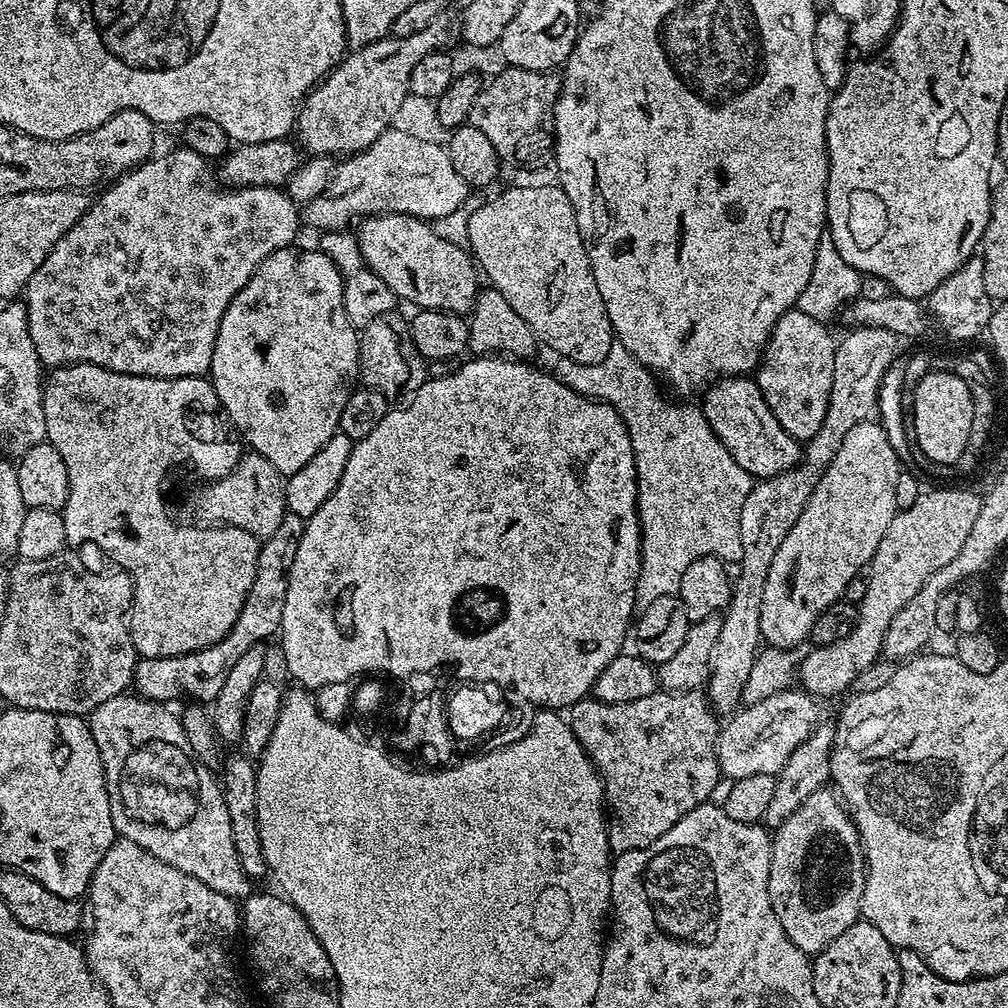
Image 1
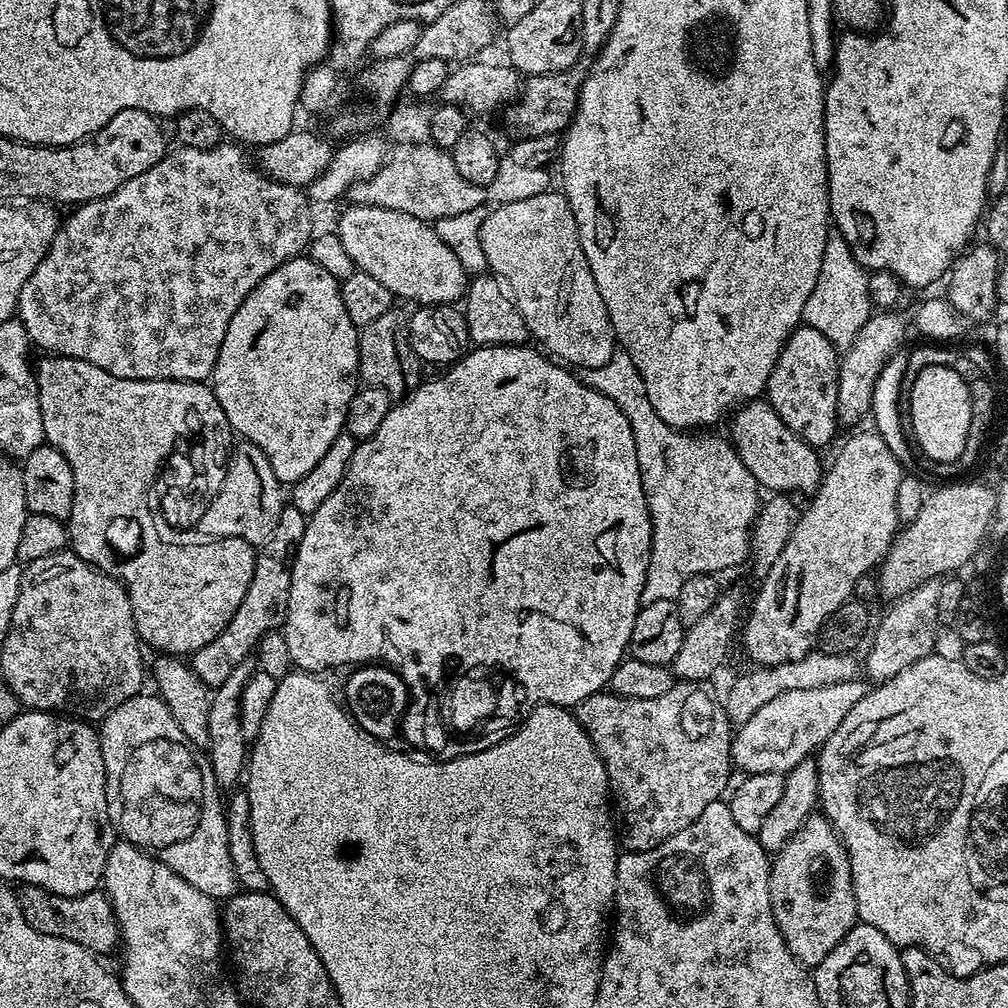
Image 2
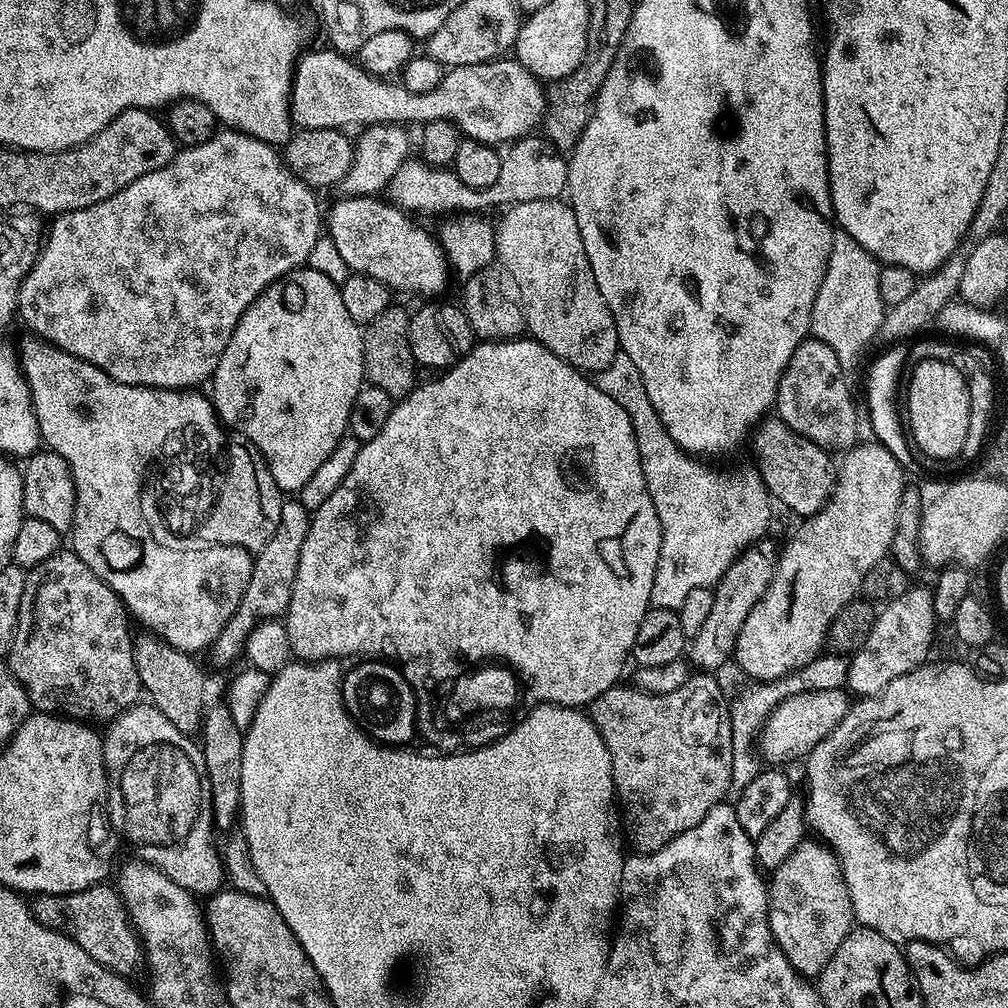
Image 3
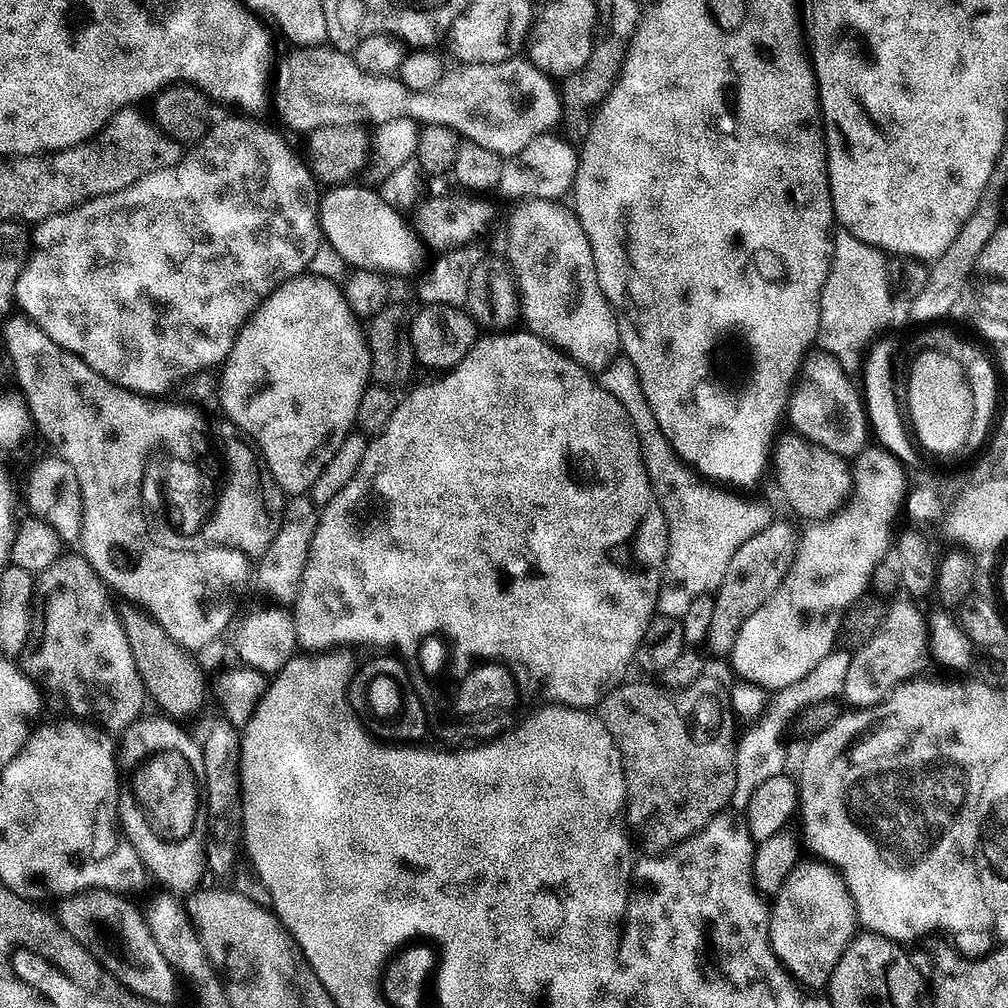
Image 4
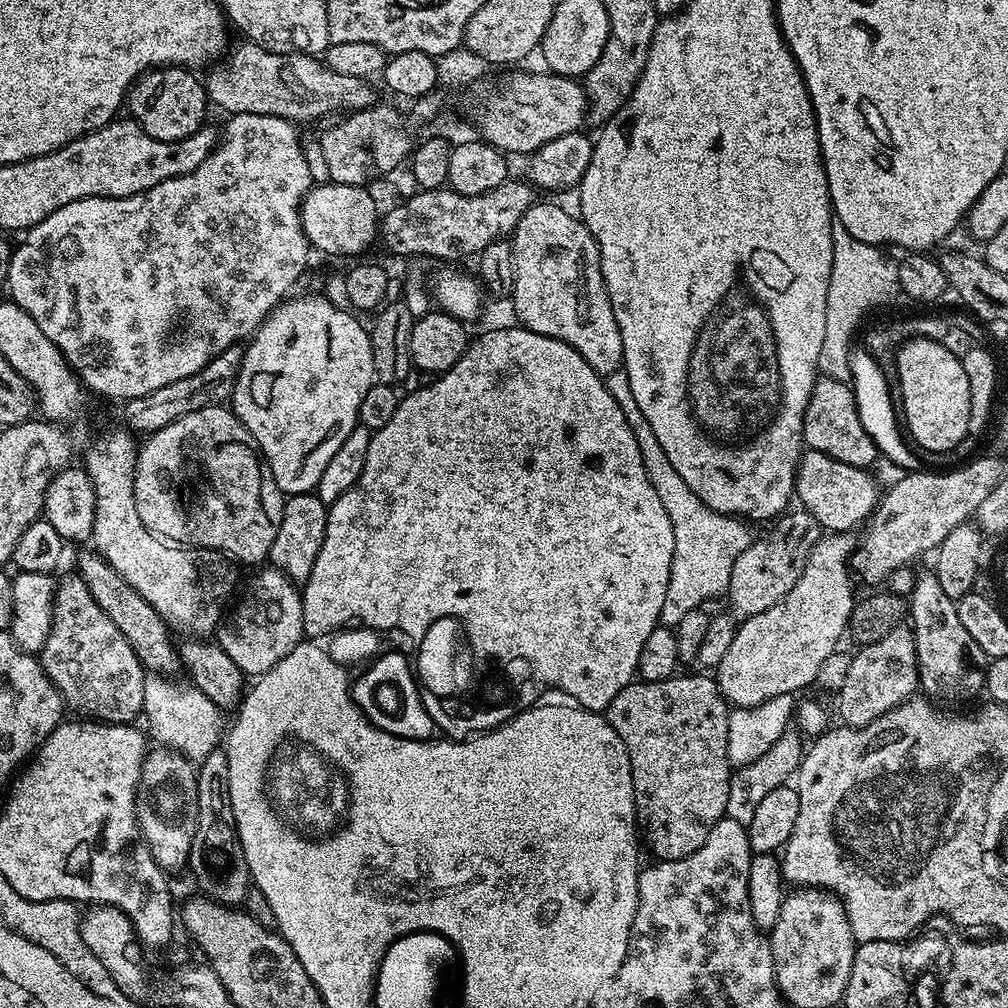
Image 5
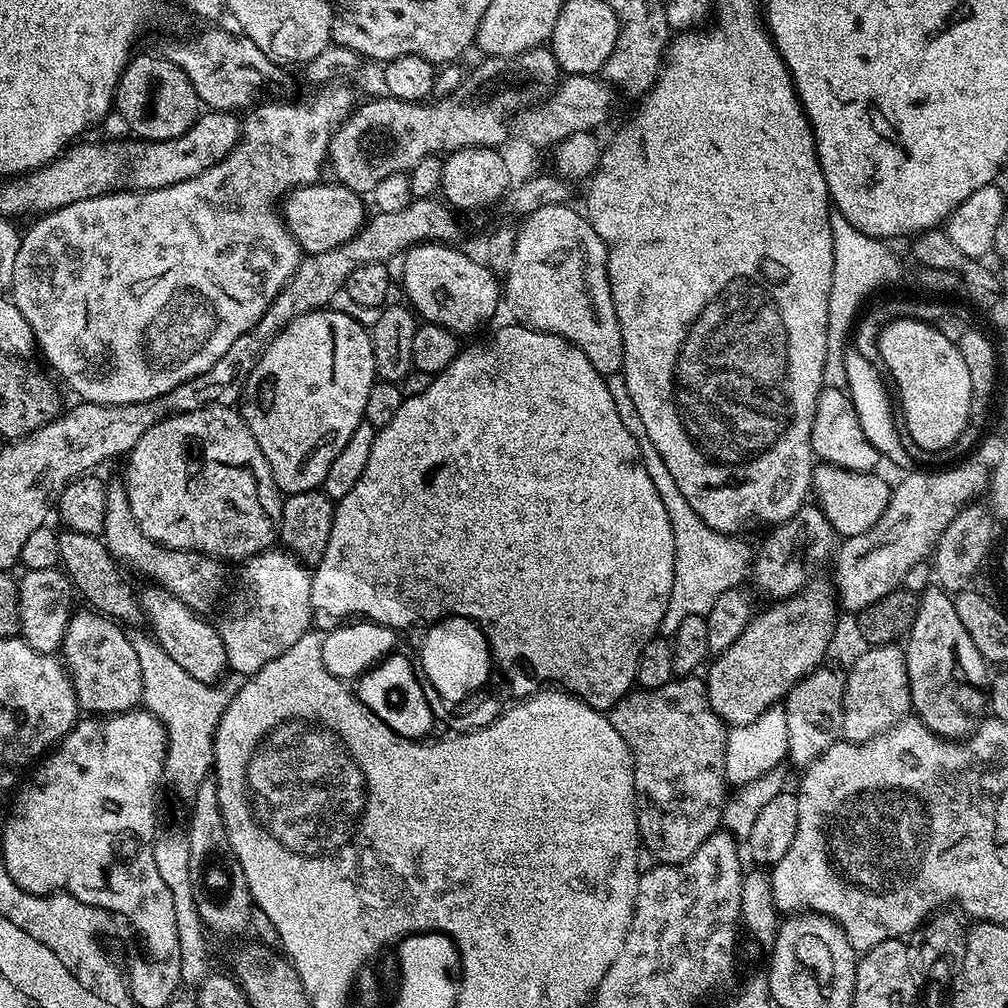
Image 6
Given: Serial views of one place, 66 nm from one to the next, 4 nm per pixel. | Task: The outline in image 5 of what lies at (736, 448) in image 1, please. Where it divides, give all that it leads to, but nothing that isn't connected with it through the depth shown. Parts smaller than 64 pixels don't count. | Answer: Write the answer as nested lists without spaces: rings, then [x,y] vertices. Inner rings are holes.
[[[808,450],[801,455],[800,464],[796,468],[794,496],[797,501],[800,499],[804,503],[801,505],[820,523],[821,529],[827,530],[832,534],[848,534],[853,531],[851,528],[858,527],[857,529],[859,529],[876,511],[878,491],[876,492],[875,482],[868,475],[869,473],[865,469],[855,468],[846,462],[838,462],[821,452]]]

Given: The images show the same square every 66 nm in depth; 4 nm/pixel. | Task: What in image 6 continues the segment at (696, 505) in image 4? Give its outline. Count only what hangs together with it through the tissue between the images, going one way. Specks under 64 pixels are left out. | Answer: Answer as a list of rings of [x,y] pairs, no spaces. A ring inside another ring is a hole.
[[[622,374],[607,377],[610,398],[614,398],[614,406],[618,406],[618,418],[622,418],[622,426],[634,434],[638,442],[638,450],[644,459],[646,470],[650,474],[650,482],[658,490],[662,502],[666,506],[666,514],[672,523],[674,530],[674,546],[676,547],[676,561],[674,562],[674,586],[670,594],[670,602],[666,606],[666,614],[660,623],[660,632],[665,637],[671,638],[682,626],[685,618],[691,616],[707,617],[708,611],[718,602],[721,594],[726,594],[726,590],[743,585],[749,575],[752,561],[754,559],[753,545],[748,545],[746,541],[740,540],[739,535],[716,532],[682,498],[682,490],[678,490],[678,482],[670,475],[670,470],[666,470],[666,462],[662,462],[662,454],[654,450],[654,442],[650,442],[650,434],[646,434],[646,426],[642,422],[638,410],[634,406],[634,398],[630,398],[630,389],[626,386],[626,378]]]

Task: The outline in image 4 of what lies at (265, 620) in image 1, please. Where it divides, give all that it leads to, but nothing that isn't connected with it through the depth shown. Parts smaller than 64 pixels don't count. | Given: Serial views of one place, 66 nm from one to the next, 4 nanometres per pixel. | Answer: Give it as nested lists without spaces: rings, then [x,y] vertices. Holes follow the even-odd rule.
[[[296,494],[285,499],[282,526],[278,526],[278,534],[274,534],[274,542],[270,542],[266,554],[258,557],[254,564],[254,584],[272,599],[269,601],[295,601],[297,587],[302,582],[302,570],[307,568],[306,558],[319,517],[320,513],[317,505],[312,503],[311,495]]]

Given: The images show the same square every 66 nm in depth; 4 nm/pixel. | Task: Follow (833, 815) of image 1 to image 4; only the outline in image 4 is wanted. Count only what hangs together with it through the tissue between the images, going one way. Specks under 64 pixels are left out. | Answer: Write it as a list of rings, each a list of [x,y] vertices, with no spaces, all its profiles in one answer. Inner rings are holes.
[[[801,859],[793,865],[780,889],[771,897],[768,937],[781,966],[791,974],[797,984],[808,990],[824,990],[827,989],[828,980],[832,976],[838,958],[842,958],[846,946],[852,941],[852,937],[857,935],[858,921],[854,898],[840,873],[832,865],[819,859],[807,859]]]

